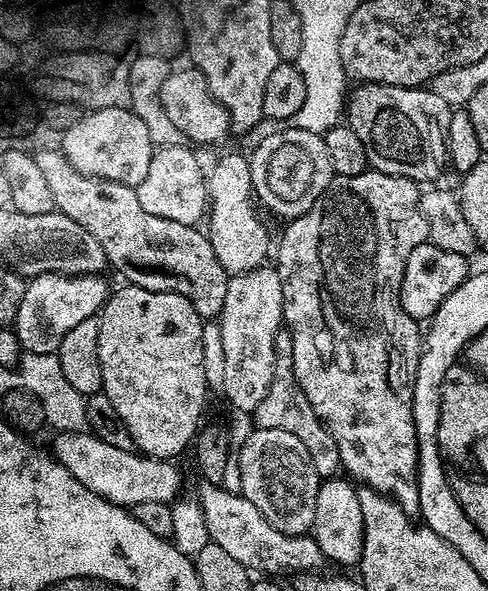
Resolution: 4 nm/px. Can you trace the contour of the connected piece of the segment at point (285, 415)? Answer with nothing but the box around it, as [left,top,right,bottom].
[254,330,341,478]

